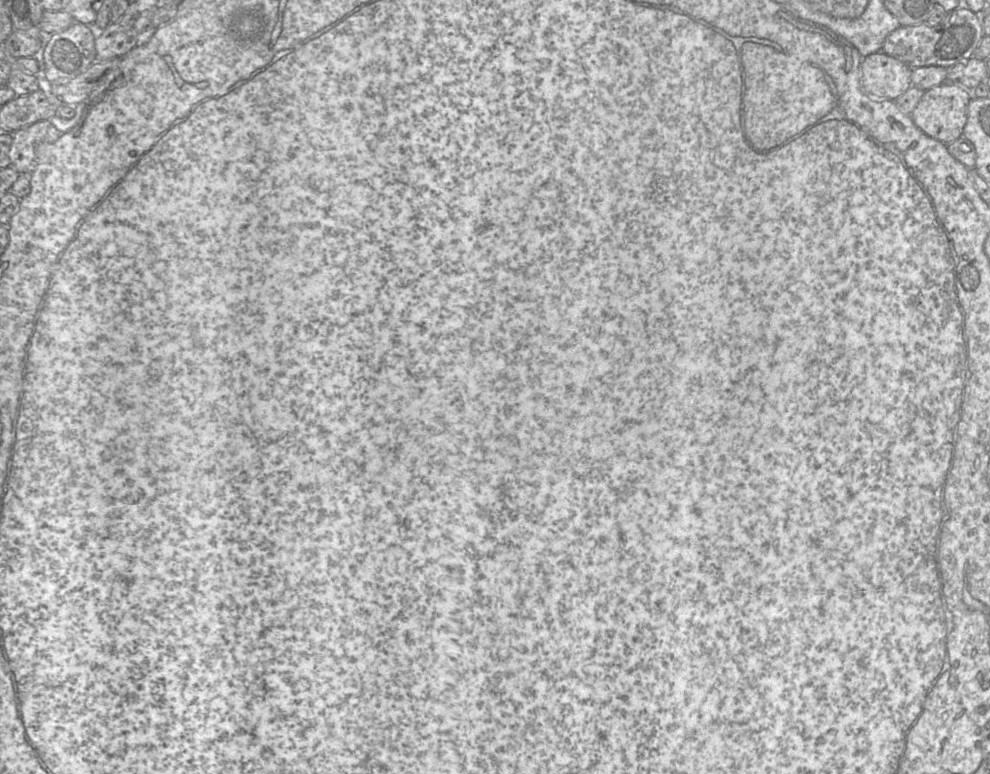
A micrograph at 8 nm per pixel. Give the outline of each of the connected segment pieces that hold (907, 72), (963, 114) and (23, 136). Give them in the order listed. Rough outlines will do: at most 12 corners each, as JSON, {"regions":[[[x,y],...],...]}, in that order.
{"regions":[[[882,51],[860,65],[864,93],[896,100],[912,68]],[[950,82],[923,93],[912,120],[948,145],[963,136],[971,91]],[[48,120],[12,134],[10,167],[30,174],[36,147],[61,133]]]}

